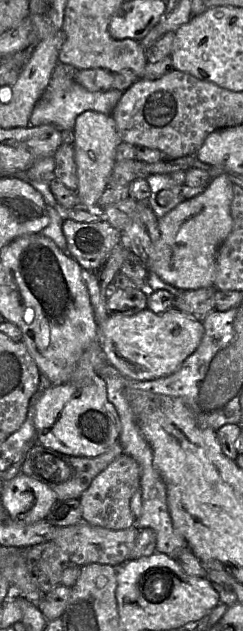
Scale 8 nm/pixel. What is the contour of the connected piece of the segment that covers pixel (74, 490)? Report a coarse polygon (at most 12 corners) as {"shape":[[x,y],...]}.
{"shape":[[115,442],[97,457],[67,456],[40,443],[20,473],[58,499],[78,499],[123,453]]}

